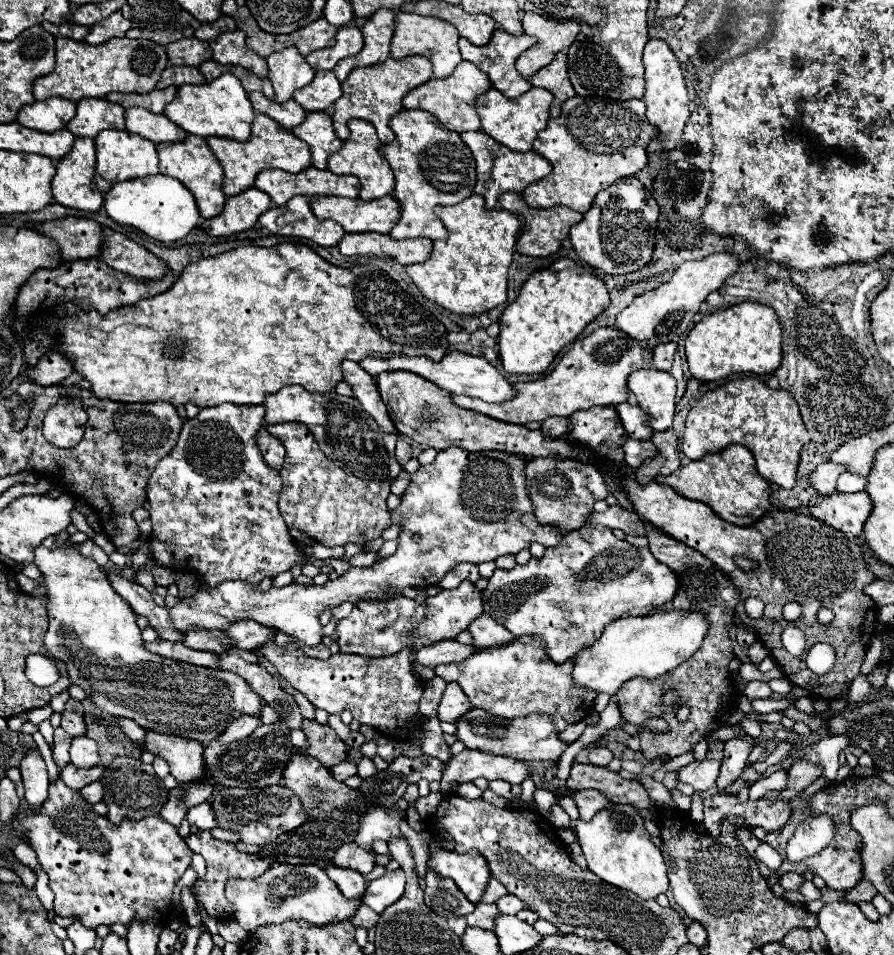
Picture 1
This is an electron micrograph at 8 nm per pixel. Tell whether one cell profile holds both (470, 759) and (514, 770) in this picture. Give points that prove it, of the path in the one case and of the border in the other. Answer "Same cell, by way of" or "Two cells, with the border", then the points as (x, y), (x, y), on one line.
Same cell, by way of (492, 765)

